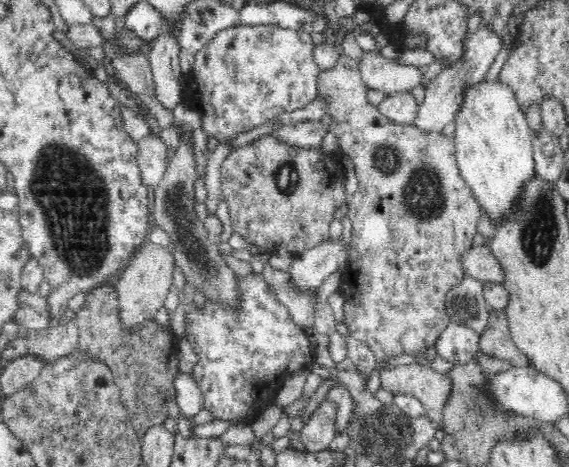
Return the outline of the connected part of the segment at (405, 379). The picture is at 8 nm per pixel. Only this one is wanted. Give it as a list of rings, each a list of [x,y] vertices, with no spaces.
[[[409,364],[382,370],[379,378],[383,389],[418,398],[426,406],[426,416],[439,431],[446,432],[443,410],[452,393],[450,374],[438,373],[429,365]]]

